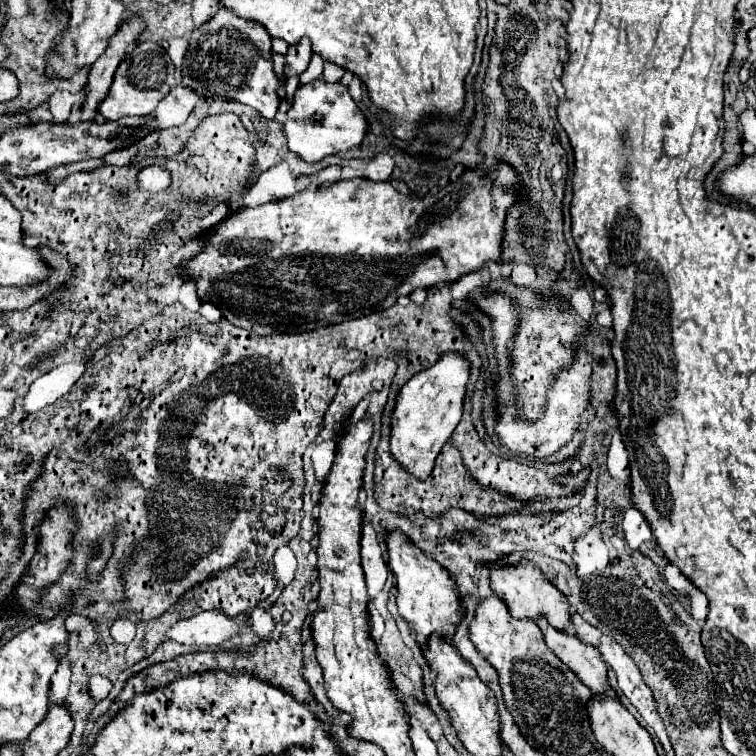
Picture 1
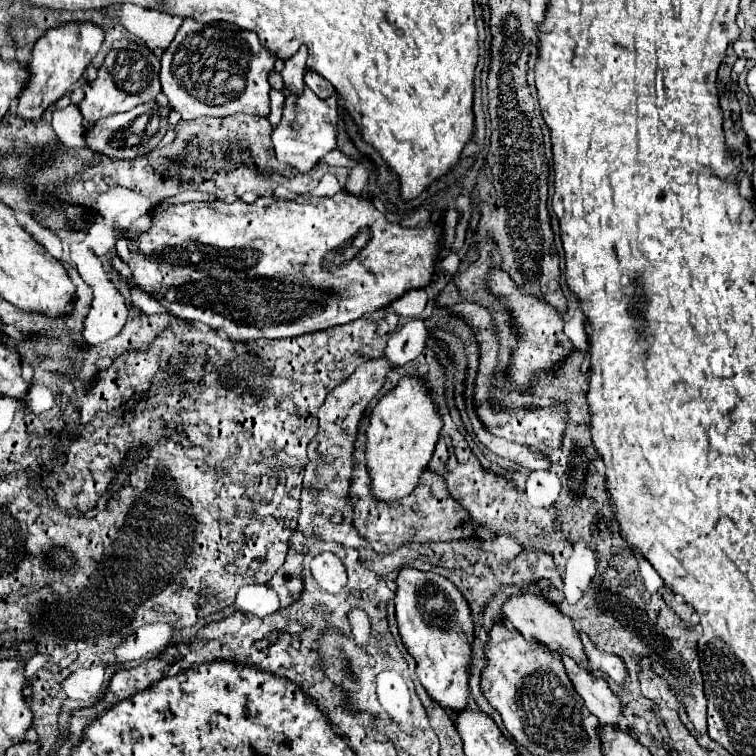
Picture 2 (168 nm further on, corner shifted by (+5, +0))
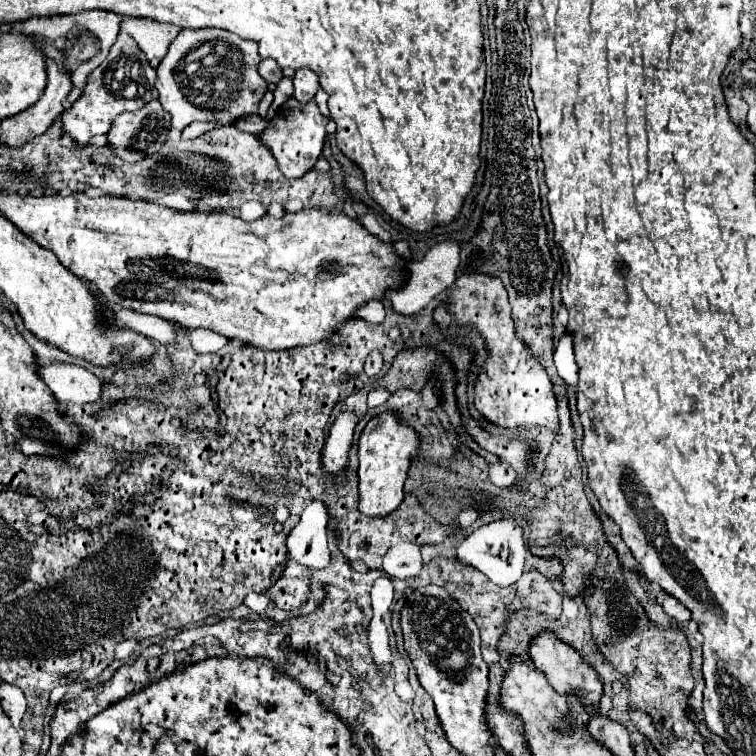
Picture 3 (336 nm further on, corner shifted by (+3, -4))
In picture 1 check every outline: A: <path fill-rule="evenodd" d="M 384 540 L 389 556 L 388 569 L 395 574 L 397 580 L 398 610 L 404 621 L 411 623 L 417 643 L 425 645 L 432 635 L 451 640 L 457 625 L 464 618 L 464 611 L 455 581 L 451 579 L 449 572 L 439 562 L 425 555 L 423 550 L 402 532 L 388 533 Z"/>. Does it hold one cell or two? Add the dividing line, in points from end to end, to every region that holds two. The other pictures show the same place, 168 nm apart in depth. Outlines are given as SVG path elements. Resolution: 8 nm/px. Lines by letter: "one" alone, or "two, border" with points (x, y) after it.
A: one

